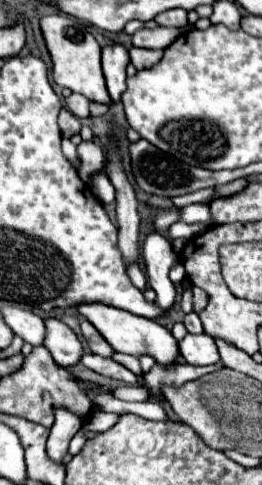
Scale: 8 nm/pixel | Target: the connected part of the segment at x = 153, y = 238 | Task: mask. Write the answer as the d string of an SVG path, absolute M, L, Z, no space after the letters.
M150 233L142 245L142 259L146 267L146 277L150 287L156 291L156 305L166 313L172 309L176 299L176 285L170 281L168 271L176 265L178 253L172 249L170 241L160 233Z

